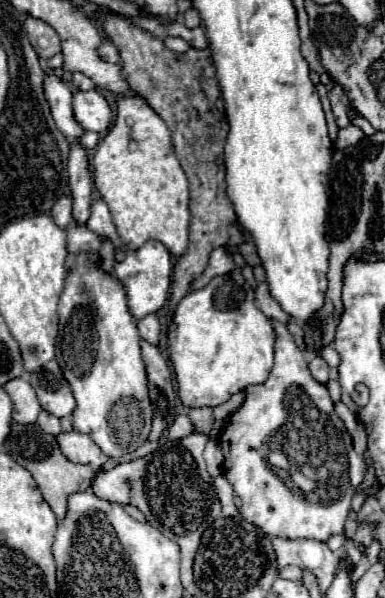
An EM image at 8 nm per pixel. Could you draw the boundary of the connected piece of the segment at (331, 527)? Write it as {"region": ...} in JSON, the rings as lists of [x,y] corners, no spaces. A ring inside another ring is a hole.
{"region":[[[273,322],[277,344],[275,344],[275,364],[269,378],[263,384],[249,386],[245,390],[245,402],[233,416],[227,418],[225,430],[221,434],[223,448],[223,470],[231,482],[235,494],[243,500],[243,518],[259,526],[269,538],[313,538],[327,542],[335,534],[345,532],[345,520],[351,510],[351,498],[355,496],[359,484],[365,478],[365,462],[353,450],[351,436],[333,410],[331,396],[323,384],[319,384],[307,366],[303,352],[295,346],[287,326]],[[287,418],[299,418],[299,430],[289,436],[285,430]],[[271,442],[289,444],[293,450],[301,450],[313,466],[325,464],[333,480],[333,488],[327,490],[321,500],[309,500],[299,492],[293,492],[267,462]]]}

